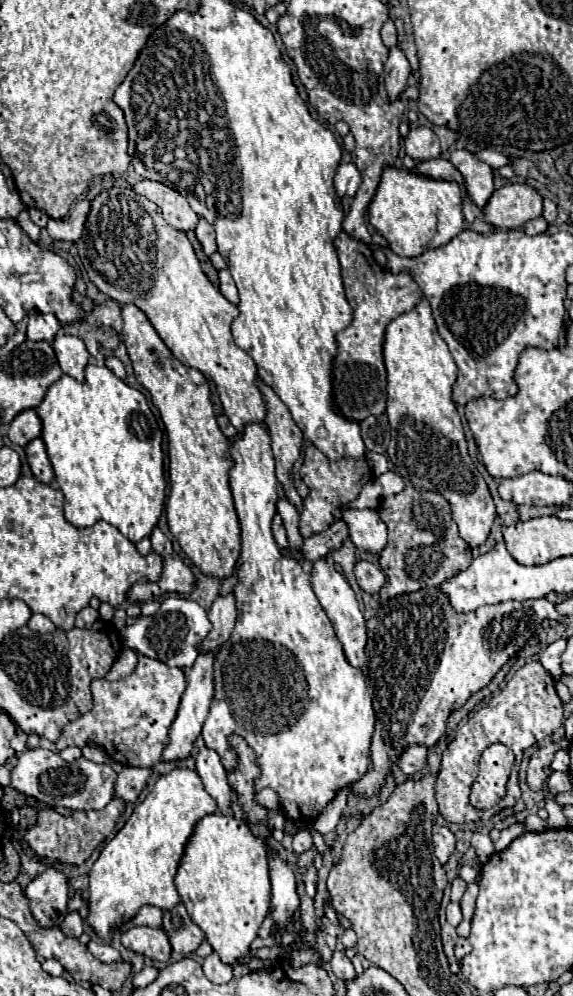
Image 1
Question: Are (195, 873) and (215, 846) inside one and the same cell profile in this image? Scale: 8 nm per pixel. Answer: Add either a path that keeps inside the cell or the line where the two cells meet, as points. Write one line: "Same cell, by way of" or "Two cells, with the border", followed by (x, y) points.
Same cell, by way of (197, 874)

